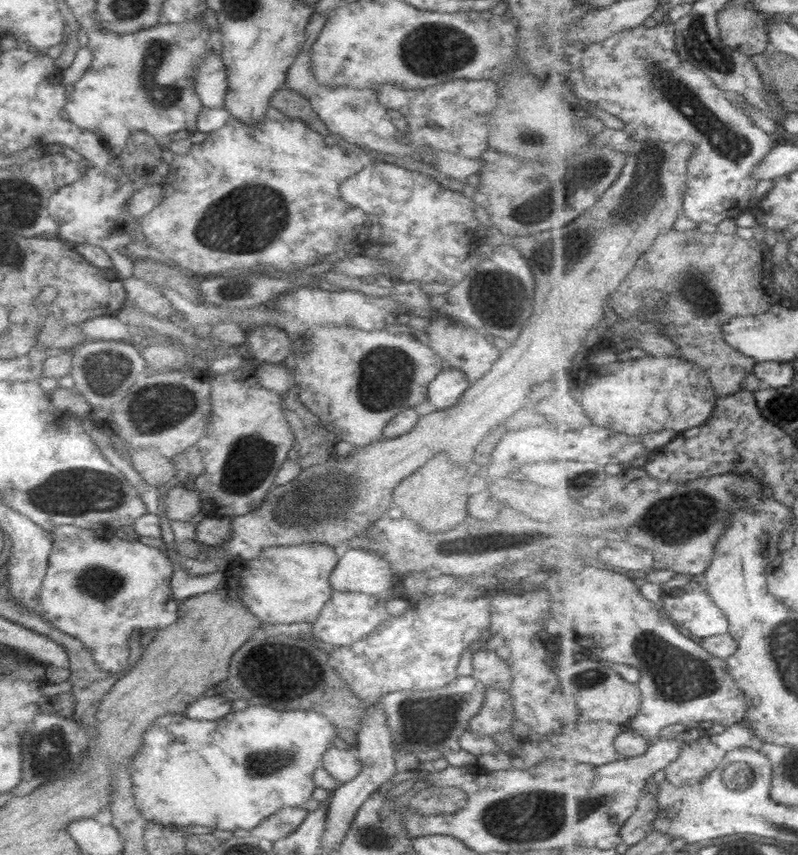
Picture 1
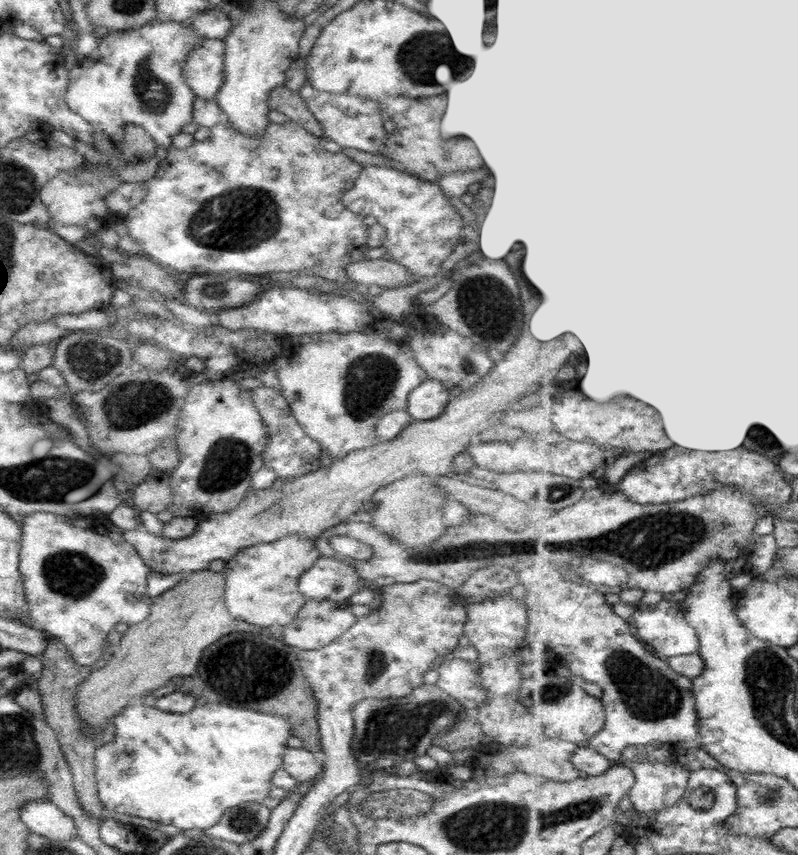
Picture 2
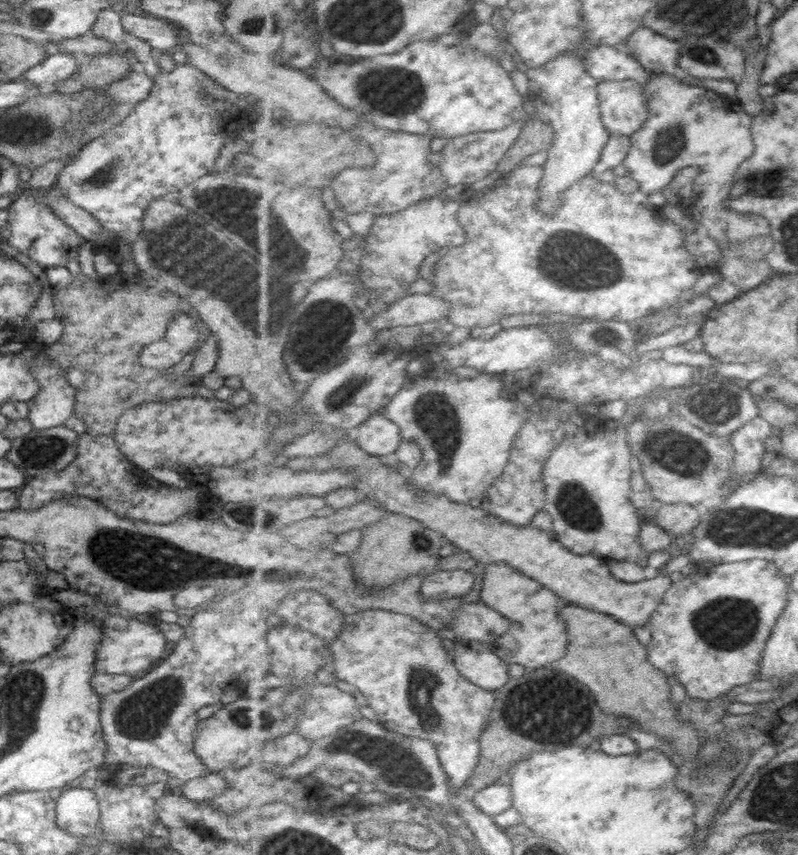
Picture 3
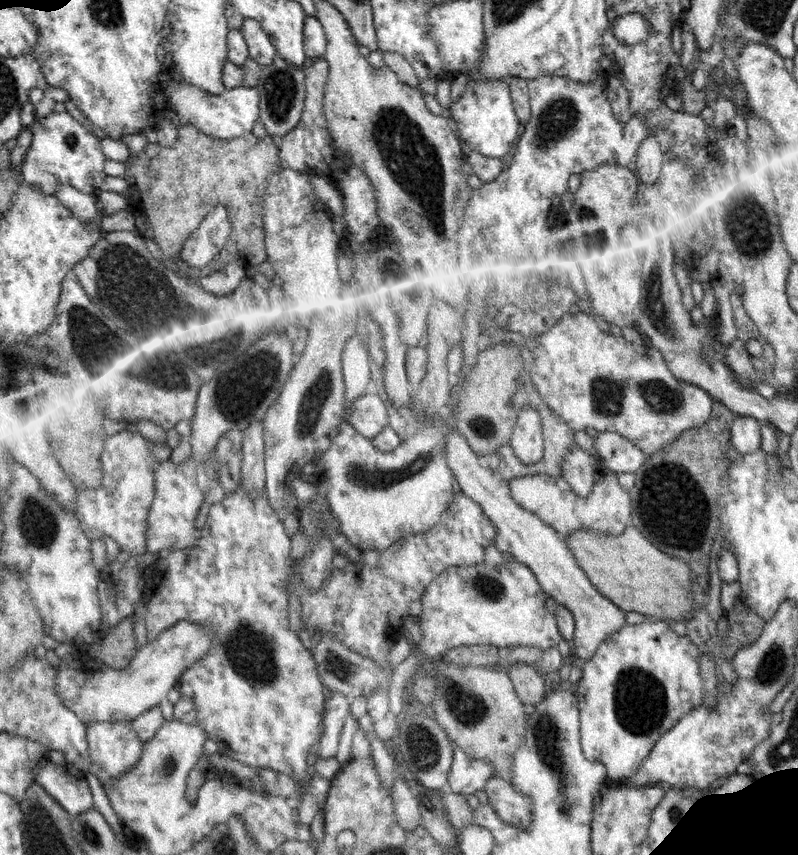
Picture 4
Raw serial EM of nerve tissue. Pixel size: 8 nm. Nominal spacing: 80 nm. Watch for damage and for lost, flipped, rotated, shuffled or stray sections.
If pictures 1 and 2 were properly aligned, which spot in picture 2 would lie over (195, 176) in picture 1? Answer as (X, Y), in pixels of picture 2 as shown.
(190, 172)

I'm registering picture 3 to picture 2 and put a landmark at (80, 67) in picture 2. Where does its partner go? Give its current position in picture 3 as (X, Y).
(740, 116)

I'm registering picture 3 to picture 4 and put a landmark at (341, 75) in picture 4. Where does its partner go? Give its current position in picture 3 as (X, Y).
(45, 516)

